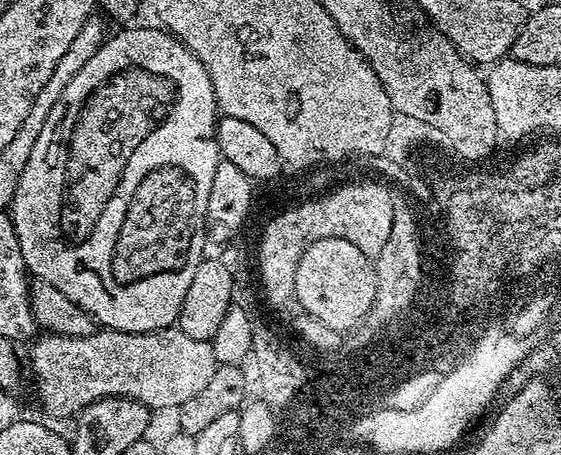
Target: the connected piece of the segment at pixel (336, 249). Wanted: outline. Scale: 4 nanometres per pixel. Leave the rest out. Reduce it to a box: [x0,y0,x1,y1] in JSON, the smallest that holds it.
[295,238,377,332]

